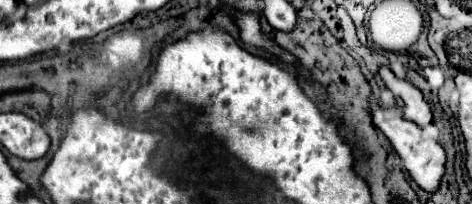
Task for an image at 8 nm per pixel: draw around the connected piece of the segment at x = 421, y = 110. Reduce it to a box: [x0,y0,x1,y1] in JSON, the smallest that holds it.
[380,67,432,125]

